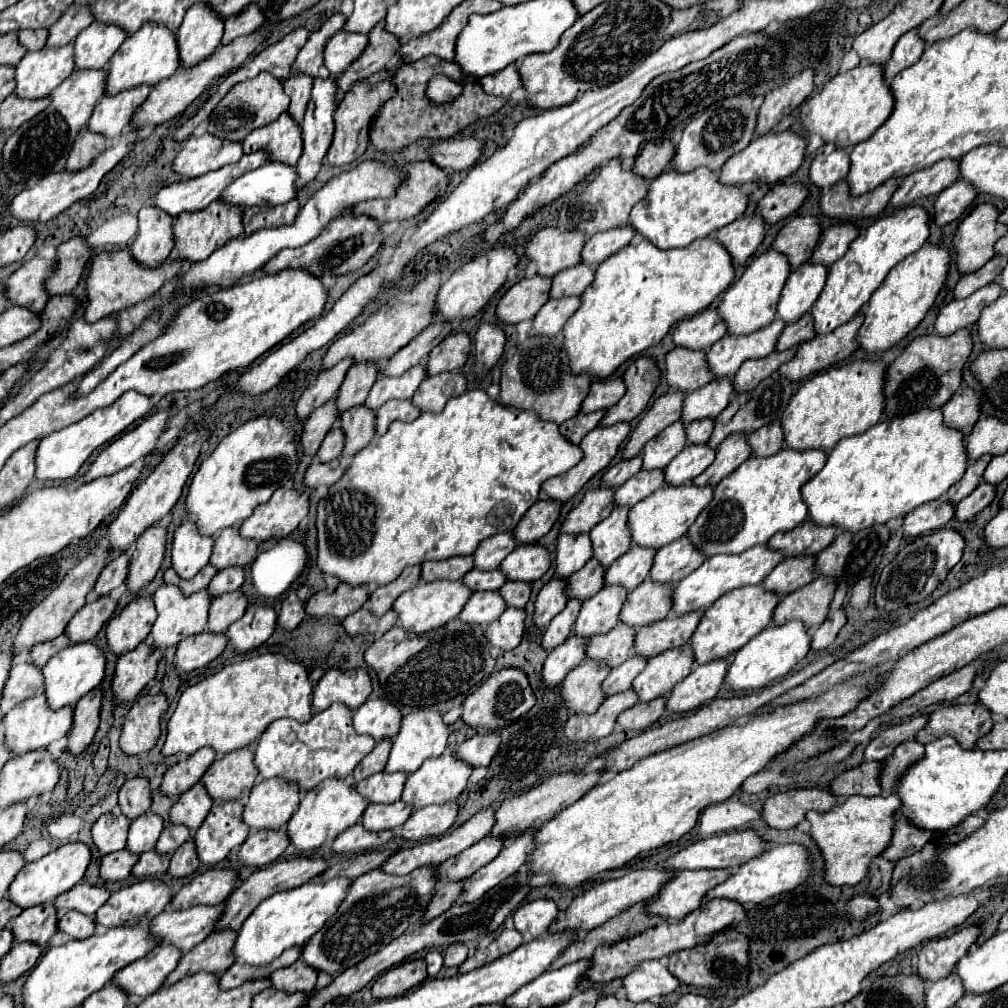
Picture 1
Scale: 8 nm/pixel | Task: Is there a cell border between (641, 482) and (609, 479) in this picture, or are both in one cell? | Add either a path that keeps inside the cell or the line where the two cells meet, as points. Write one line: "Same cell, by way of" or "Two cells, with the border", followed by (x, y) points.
Two cells, with the border (614, 490), (625, 485), (626, 481), (629, 481), (638, 471), (642, 470)

